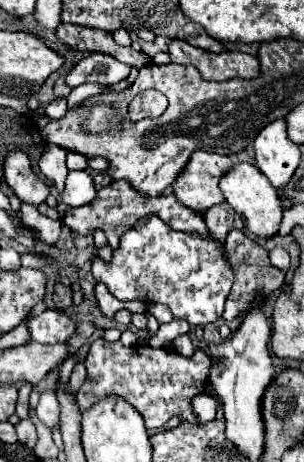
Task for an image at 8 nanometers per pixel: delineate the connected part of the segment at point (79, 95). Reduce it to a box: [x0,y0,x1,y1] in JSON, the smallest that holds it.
[68,82,128,106]

